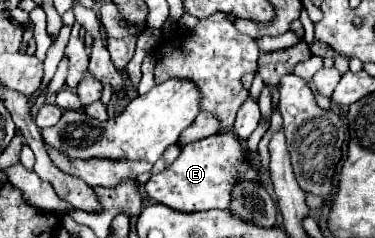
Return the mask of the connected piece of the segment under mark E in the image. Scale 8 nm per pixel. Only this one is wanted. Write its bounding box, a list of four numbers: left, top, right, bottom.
[144,133,258,211]

